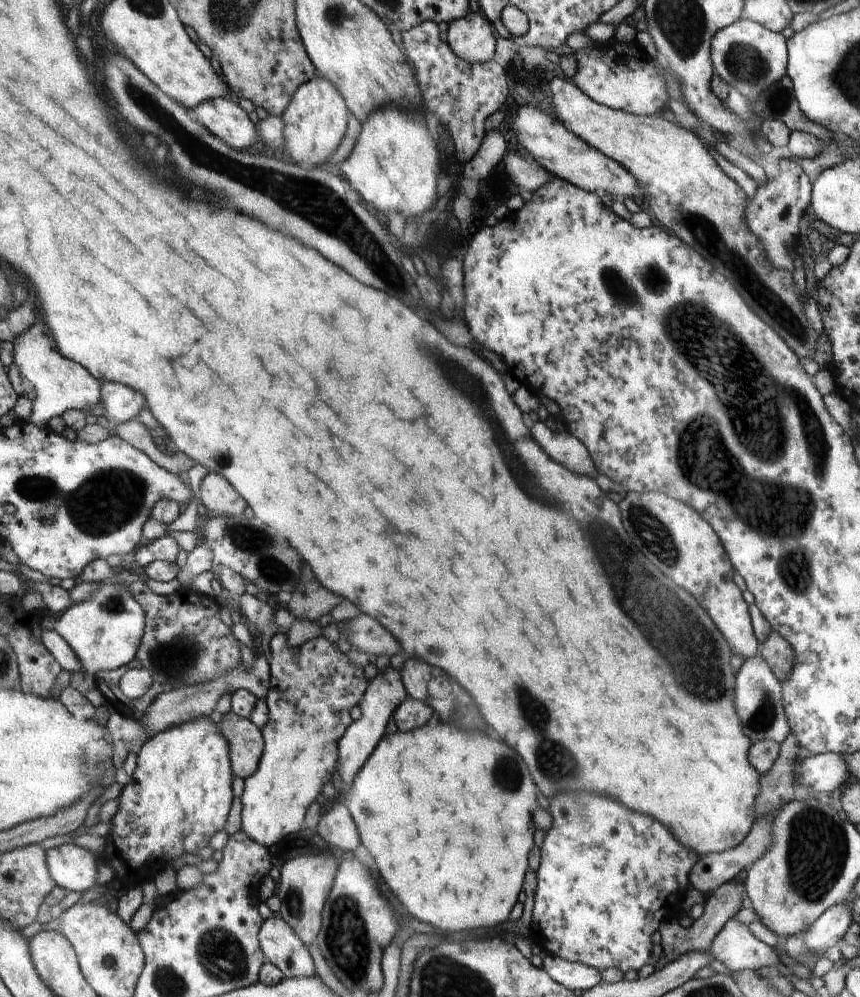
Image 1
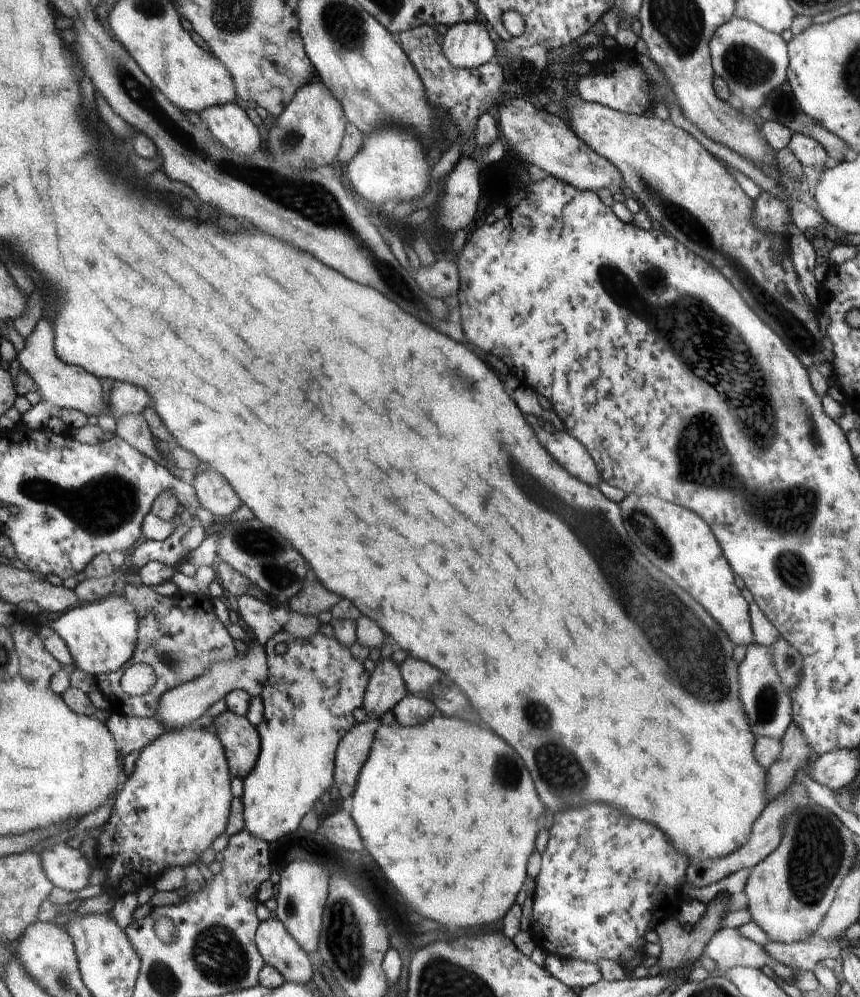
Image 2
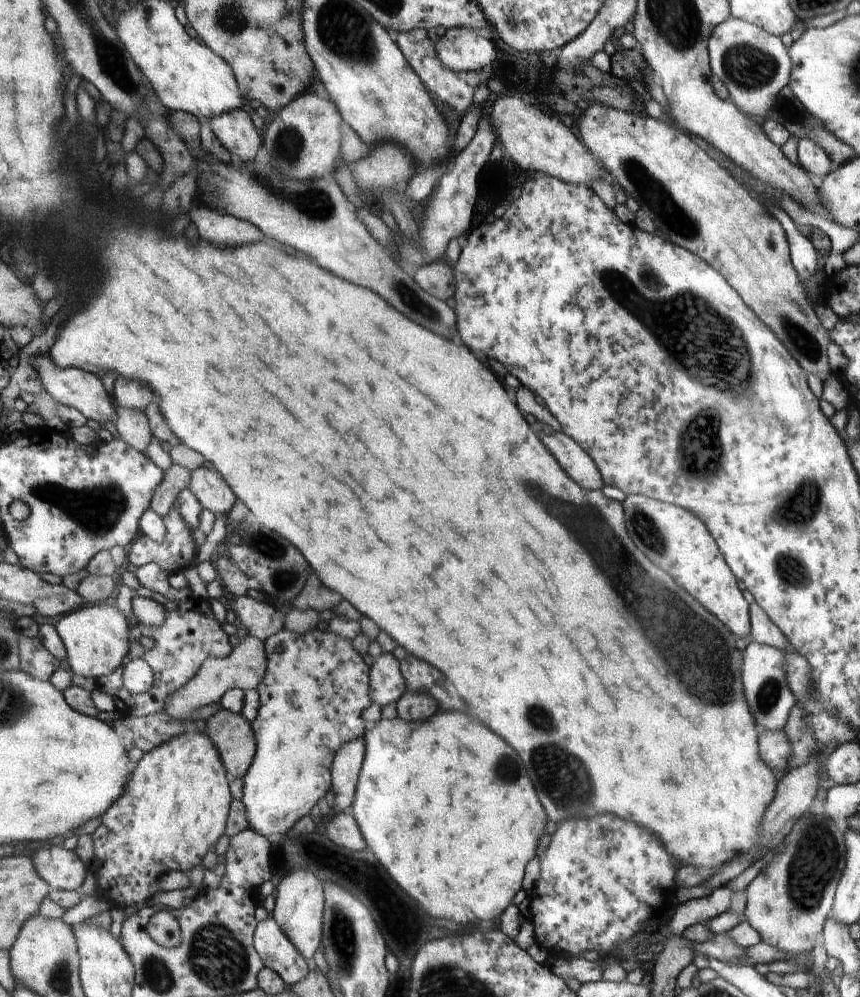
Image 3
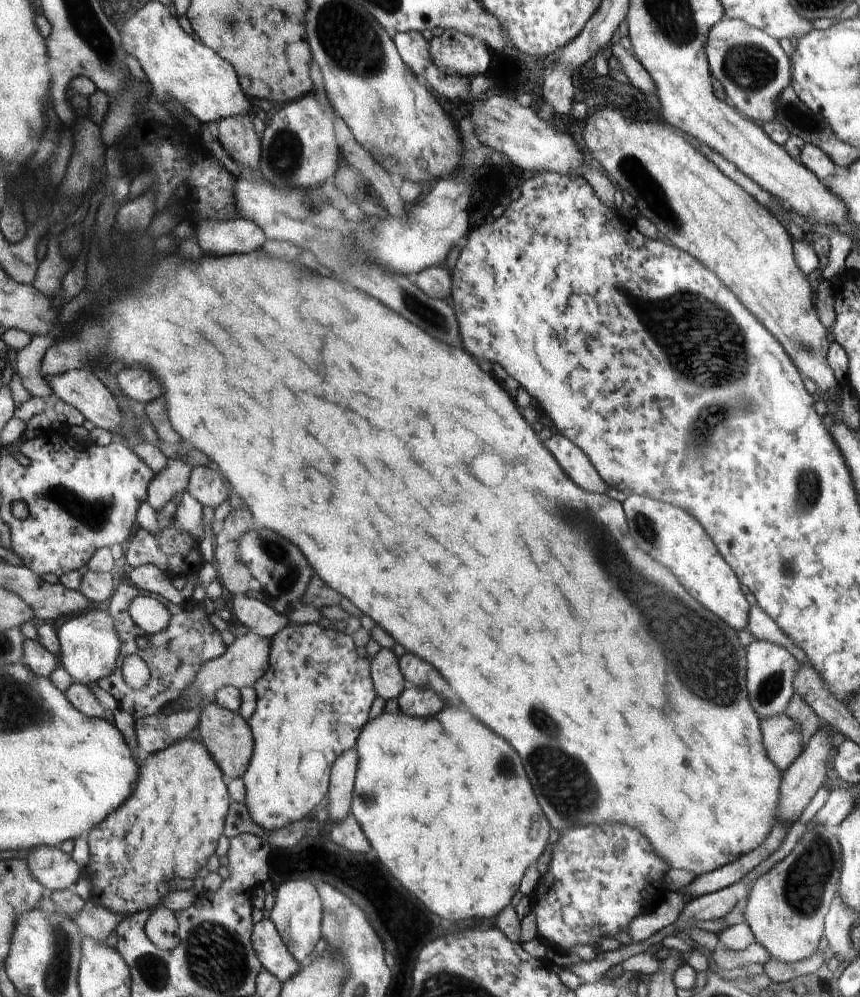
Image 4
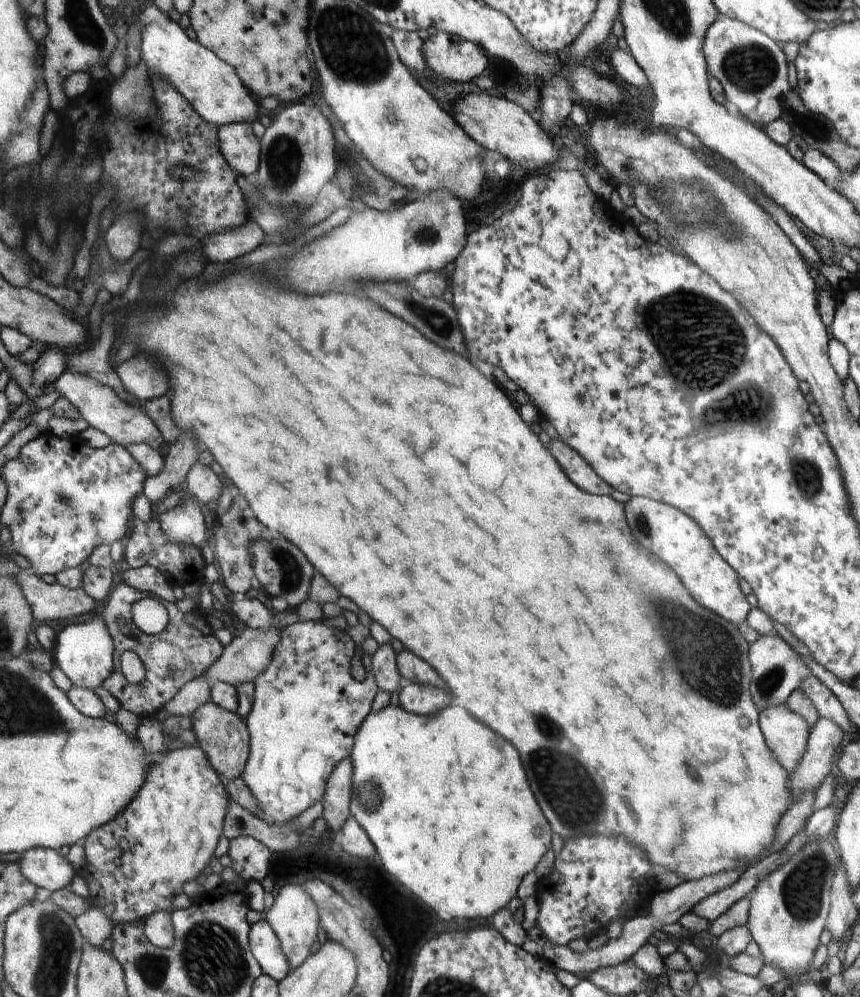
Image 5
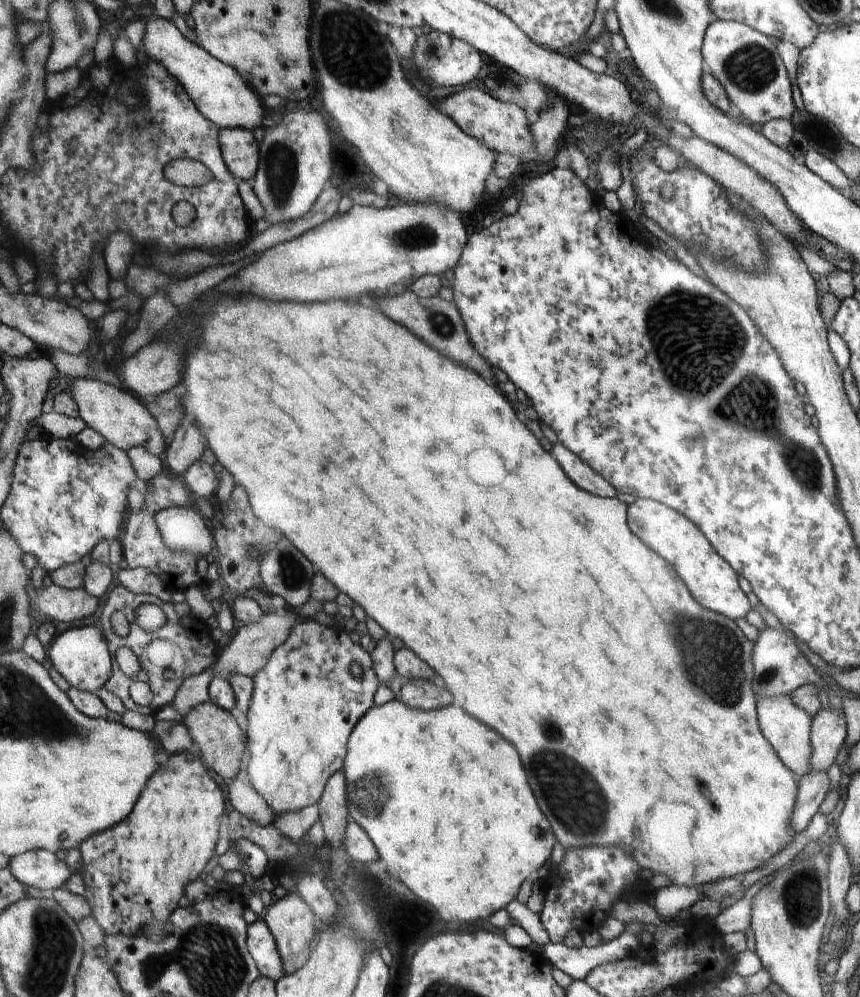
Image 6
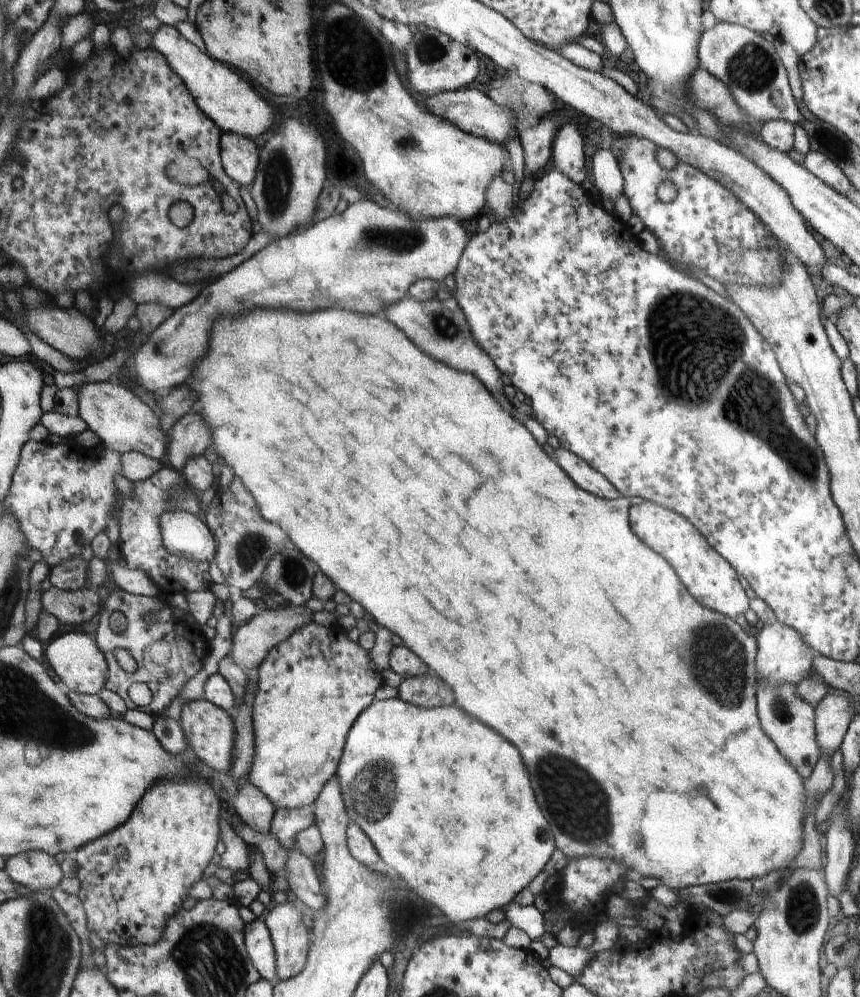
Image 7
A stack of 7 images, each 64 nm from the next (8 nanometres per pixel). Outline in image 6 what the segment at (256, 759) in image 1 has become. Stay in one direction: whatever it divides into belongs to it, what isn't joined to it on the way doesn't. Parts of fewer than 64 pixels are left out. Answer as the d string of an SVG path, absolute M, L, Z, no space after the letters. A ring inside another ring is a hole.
M210 701L196 706L196 708L184 718L184 723L188 727L188 730L190 730L194 742L198 744L208 767L211 767L225 778L241 776L239 771L240 761L242 760L244 749L248 747L248 744L247 735L245 731L241 729L235 713Z

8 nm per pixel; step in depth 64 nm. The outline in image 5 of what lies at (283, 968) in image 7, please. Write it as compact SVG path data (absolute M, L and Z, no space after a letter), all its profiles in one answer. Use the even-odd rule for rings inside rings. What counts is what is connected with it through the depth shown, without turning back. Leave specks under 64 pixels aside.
M288 884L277 888L274 895L274 903L266 914L266 920L274 929L274 934L281 941L282 950L285 950L286 958L289 959L290 970L296 970L304 964L310 956L312 944L316 940L321 918L318 916L318 909L306 888L300 884Z

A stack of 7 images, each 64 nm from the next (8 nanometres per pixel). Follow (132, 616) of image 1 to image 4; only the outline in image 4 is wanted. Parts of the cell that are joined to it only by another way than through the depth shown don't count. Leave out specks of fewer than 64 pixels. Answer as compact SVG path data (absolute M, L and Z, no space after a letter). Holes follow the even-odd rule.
M110 609L92 610L82 616L74 616L64 623L59 630L62 641L61 664L85 685L98 685L104 678L108 678L118 668L124 642L118 632L118 622L112 616Z

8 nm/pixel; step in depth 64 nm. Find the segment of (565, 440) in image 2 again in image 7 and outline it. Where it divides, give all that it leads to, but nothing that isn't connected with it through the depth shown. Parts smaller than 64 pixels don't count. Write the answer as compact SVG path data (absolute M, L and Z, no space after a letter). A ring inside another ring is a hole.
M558 448L555 453L562 470L565 470L565 473L582 490L589 491L590 494L598 495L600 498L608 500L621 497L617 487L601 471L598 471L594 466L590 466L585 459L568 452L568 450L564 450L564 448Z

